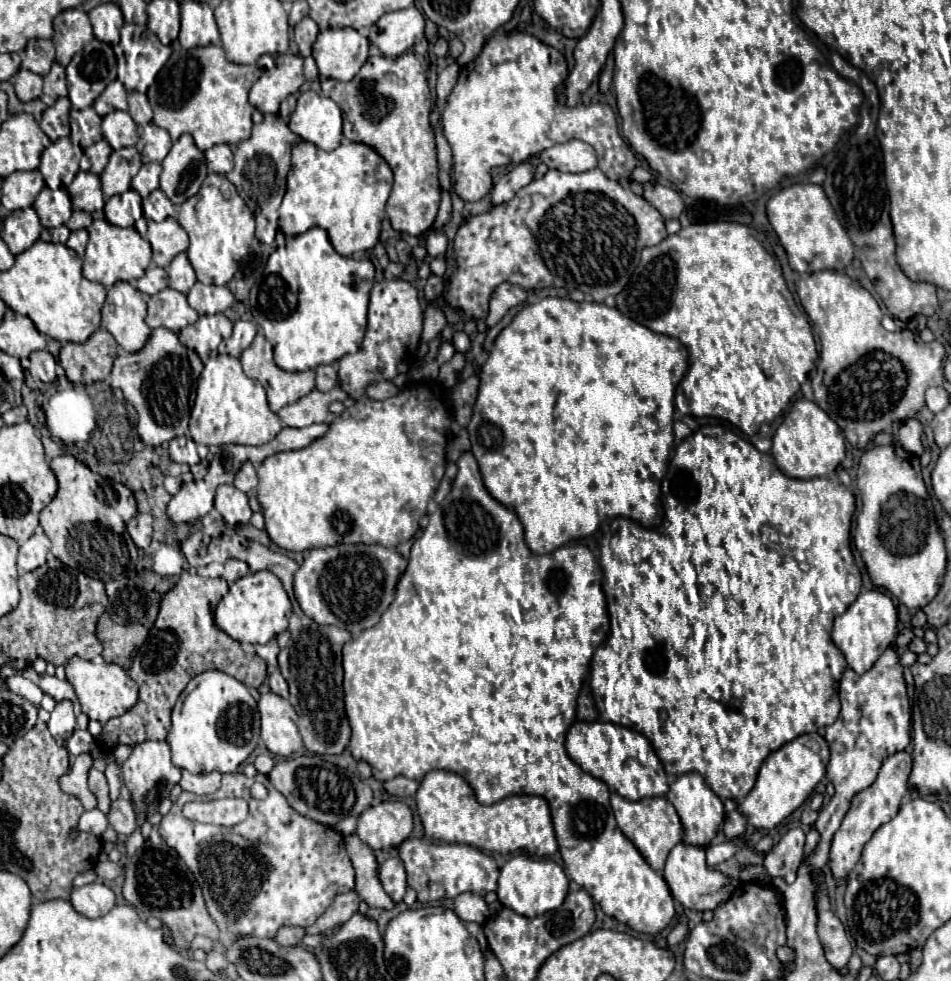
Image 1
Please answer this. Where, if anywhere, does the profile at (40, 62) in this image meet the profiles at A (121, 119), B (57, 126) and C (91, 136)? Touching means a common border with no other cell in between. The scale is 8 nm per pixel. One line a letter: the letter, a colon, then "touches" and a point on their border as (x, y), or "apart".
A: apart
B: apart
C: apart

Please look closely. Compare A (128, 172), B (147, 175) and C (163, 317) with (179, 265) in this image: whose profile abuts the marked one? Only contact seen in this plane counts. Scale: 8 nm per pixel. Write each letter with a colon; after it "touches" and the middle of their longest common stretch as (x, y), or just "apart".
A: apart
B: apart
C: touches (177, 290)

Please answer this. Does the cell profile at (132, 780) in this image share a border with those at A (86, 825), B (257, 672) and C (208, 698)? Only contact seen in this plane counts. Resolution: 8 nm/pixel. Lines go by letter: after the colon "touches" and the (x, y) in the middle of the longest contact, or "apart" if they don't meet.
A: apart
B: touches (149, 739)
C: touches (170, 755)

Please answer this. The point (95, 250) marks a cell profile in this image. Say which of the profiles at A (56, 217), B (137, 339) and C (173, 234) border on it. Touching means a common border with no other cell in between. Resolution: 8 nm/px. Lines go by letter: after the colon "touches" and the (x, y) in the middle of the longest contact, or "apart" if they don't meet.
A: apart
B: touches (120, 281)
C: touches (150, 247)

